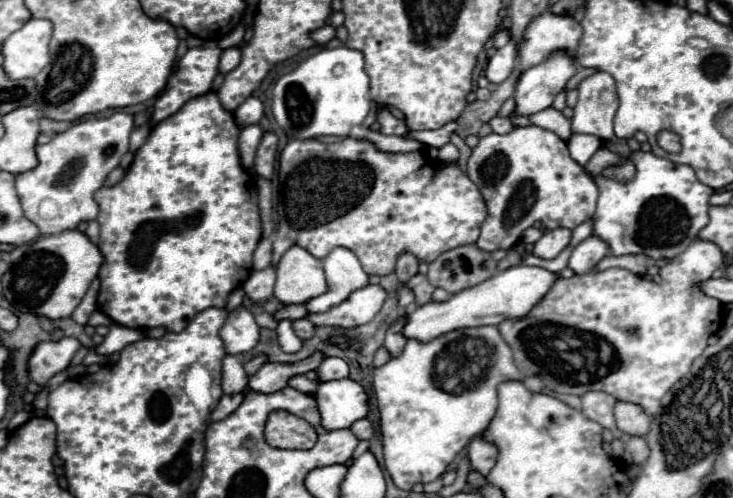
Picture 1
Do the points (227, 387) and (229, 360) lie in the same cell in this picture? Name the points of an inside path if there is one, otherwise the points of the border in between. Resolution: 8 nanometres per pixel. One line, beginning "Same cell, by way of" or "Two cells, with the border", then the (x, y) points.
Same cell, by way of (231, 374)

